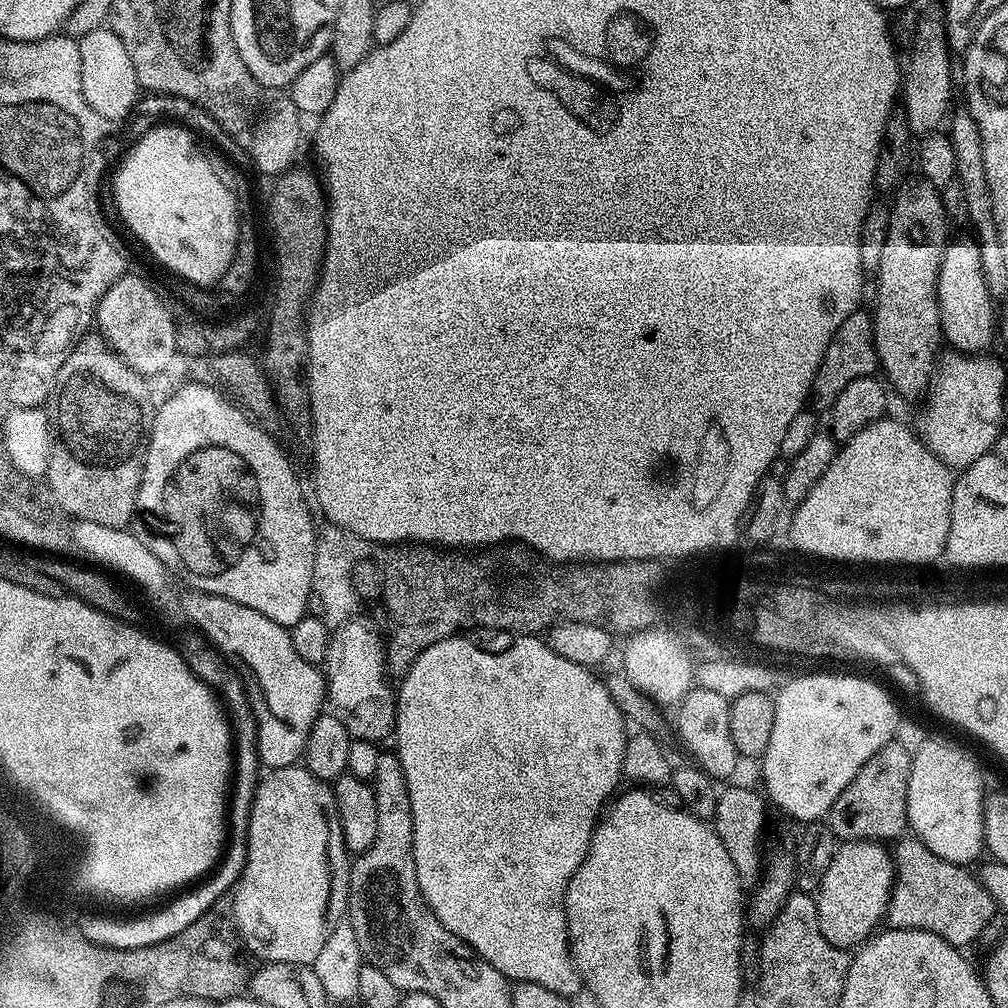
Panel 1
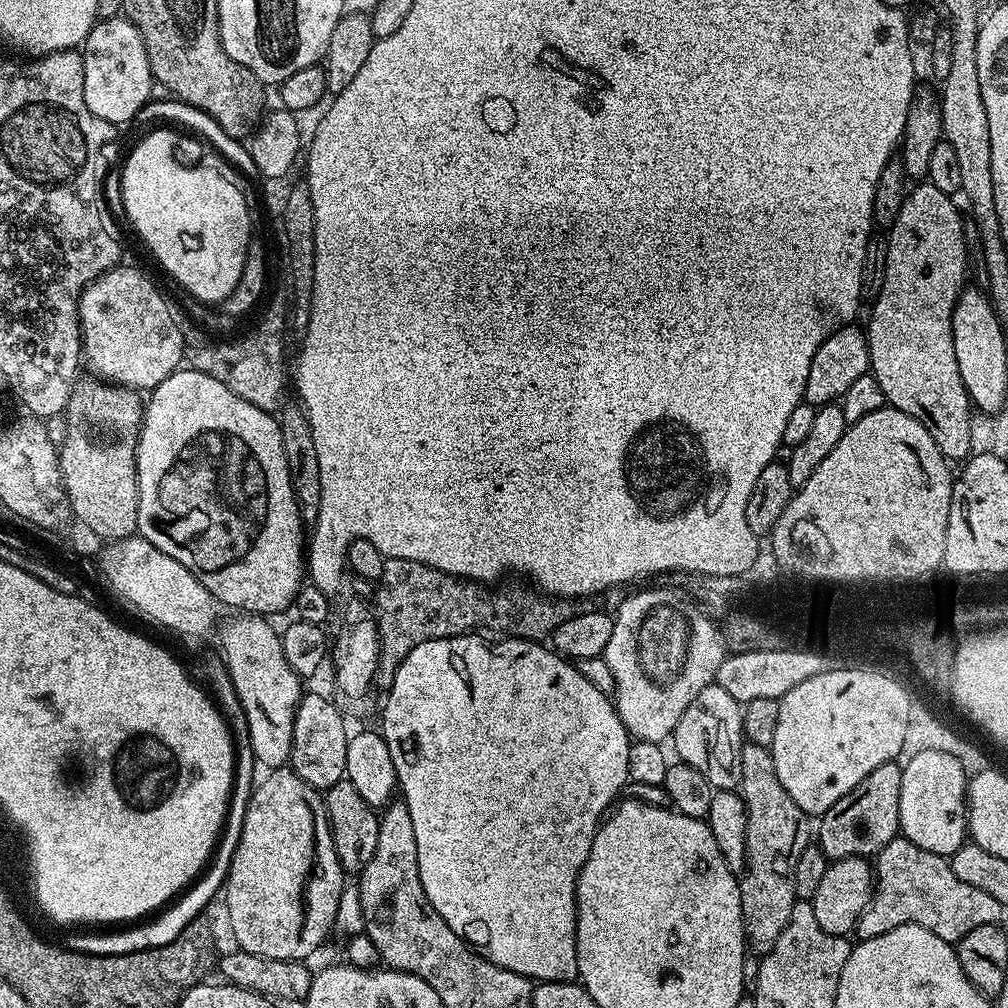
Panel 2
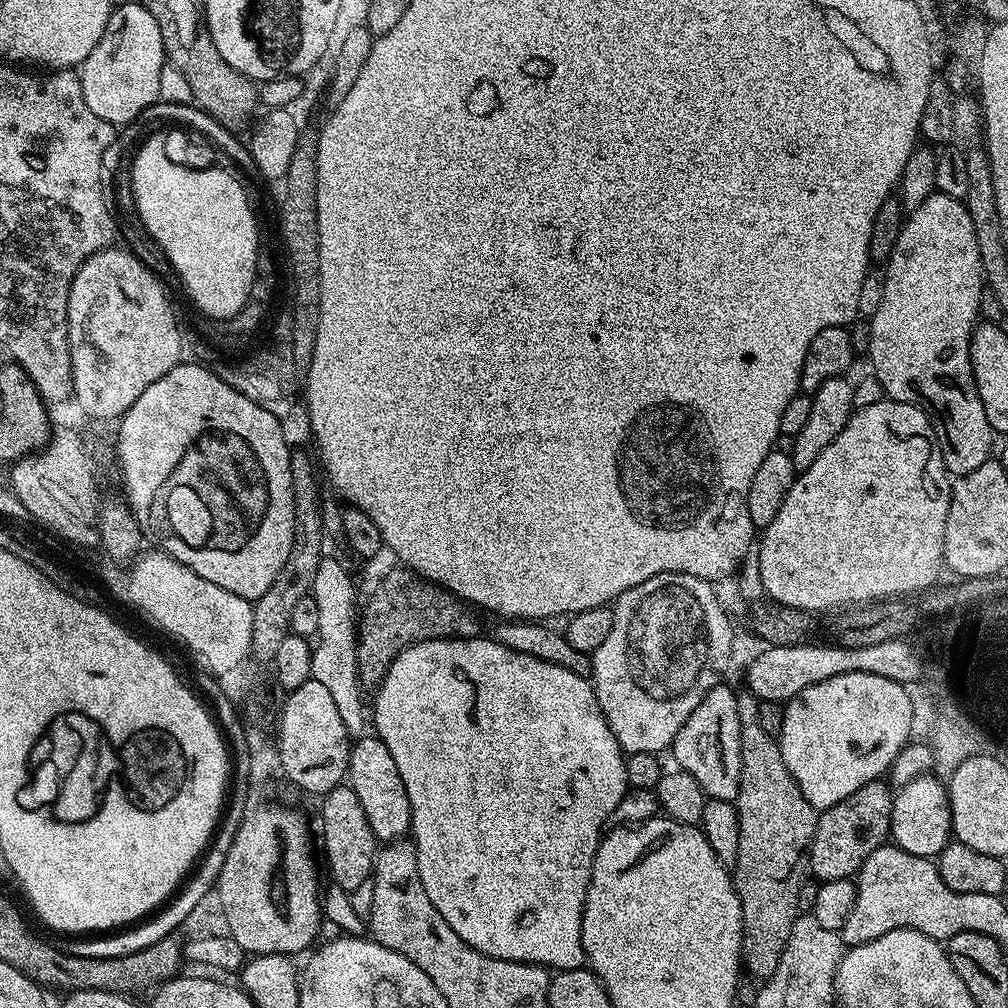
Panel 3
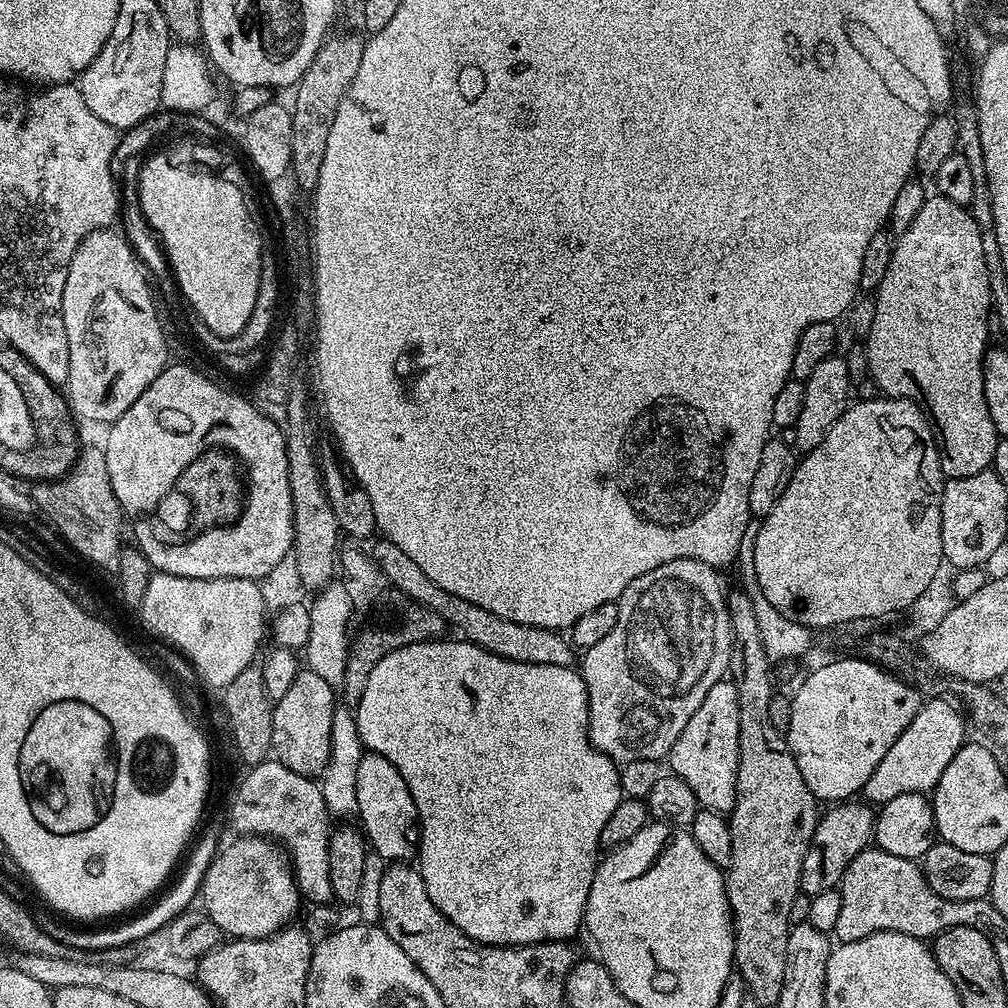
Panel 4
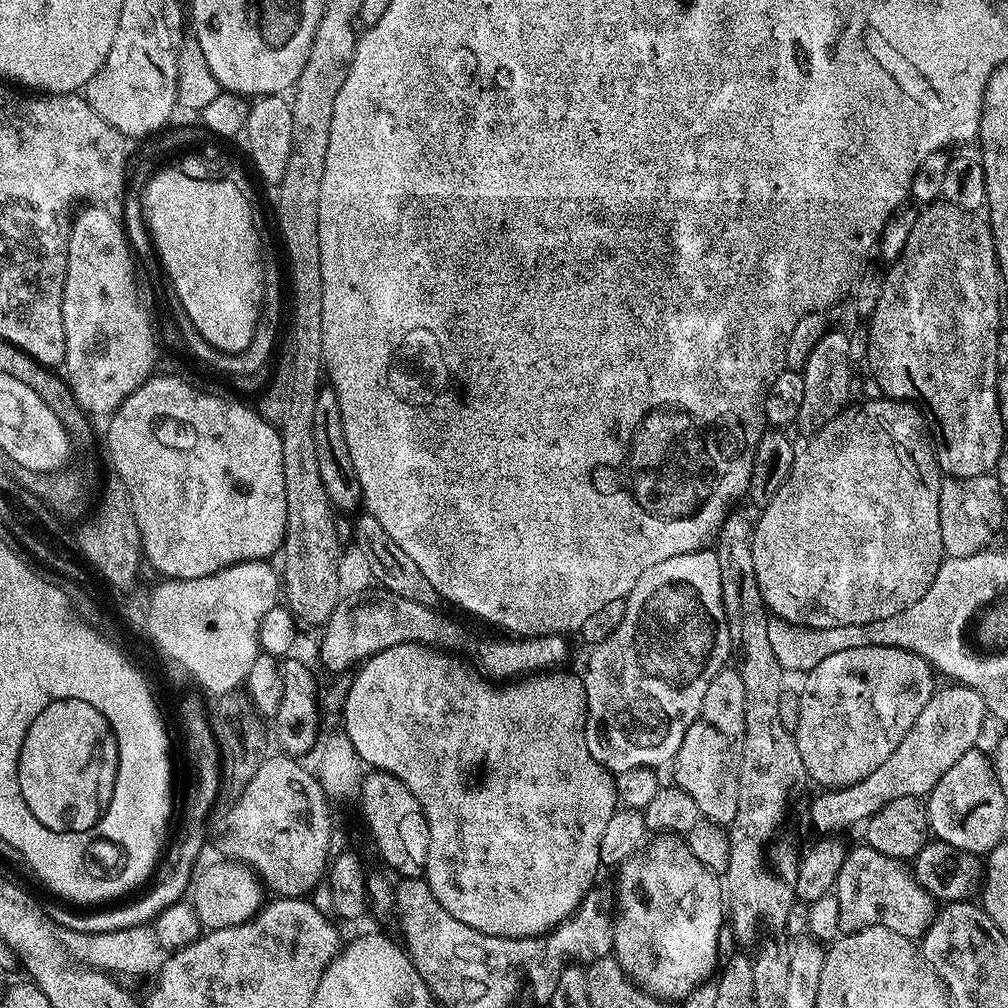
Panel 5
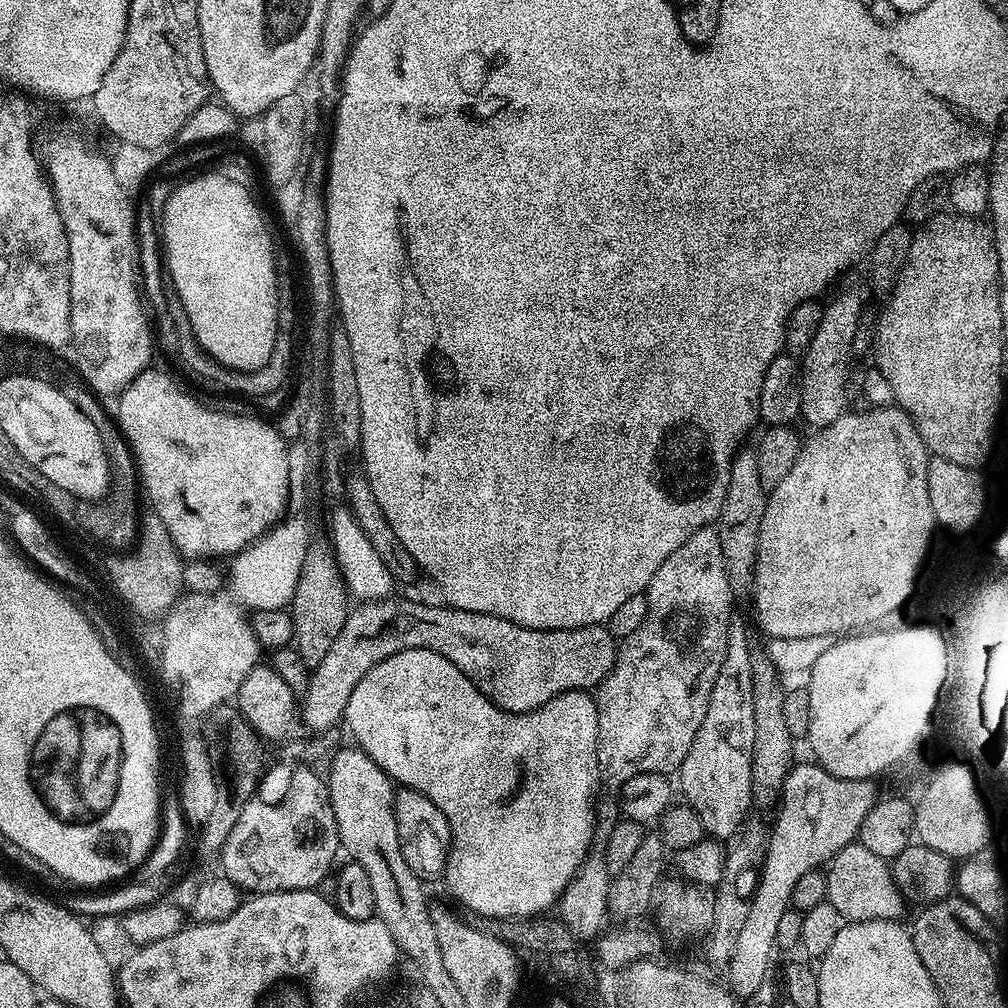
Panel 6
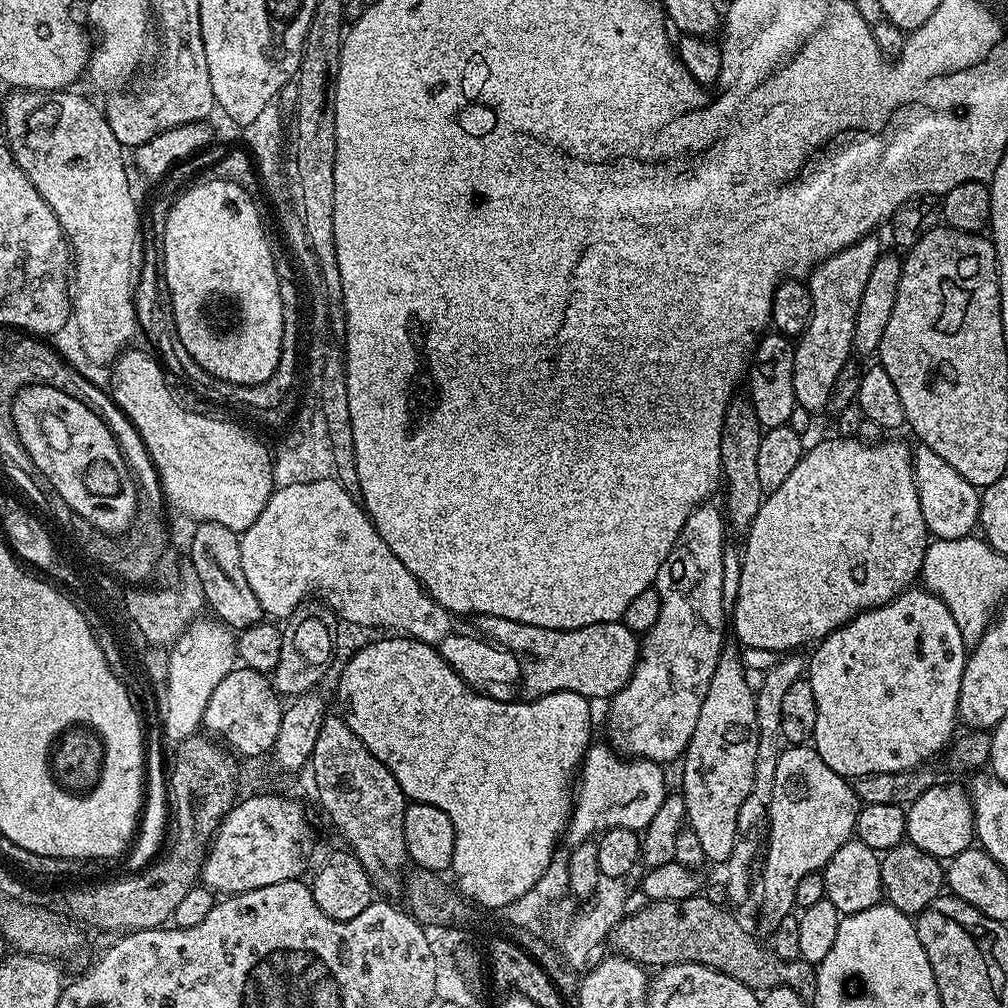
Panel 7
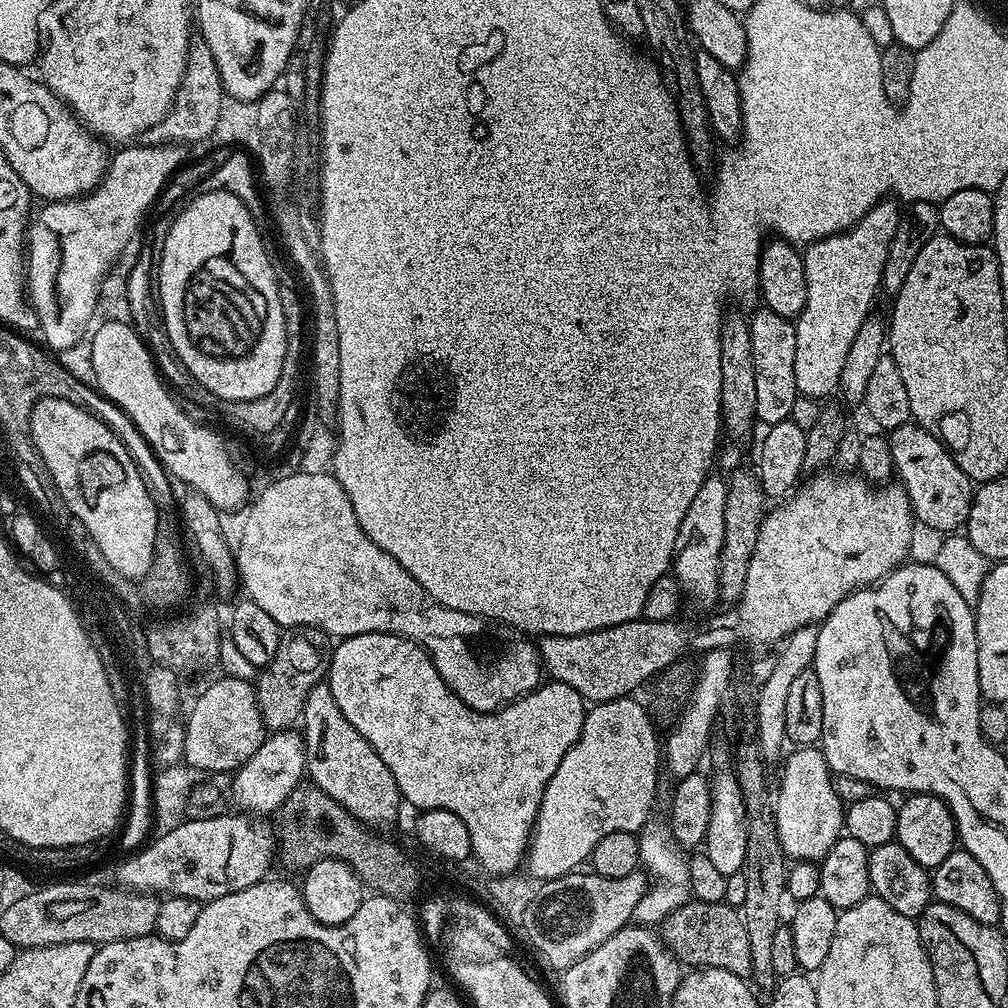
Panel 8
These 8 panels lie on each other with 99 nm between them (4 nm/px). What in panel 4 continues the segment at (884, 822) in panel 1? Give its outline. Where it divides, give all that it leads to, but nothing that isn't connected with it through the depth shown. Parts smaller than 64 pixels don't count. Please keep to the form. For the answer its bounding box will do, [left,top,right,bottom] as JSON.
[800,802,876,897]

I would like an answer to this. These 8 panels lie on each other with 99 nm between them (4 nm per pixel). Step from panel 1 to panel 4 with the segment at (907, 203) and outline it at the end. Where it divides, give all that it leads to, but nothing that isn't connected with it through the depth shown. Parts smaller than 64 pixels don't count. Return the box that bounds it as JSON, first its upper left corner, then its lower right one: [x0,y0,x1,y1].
[866,194,998,480]

